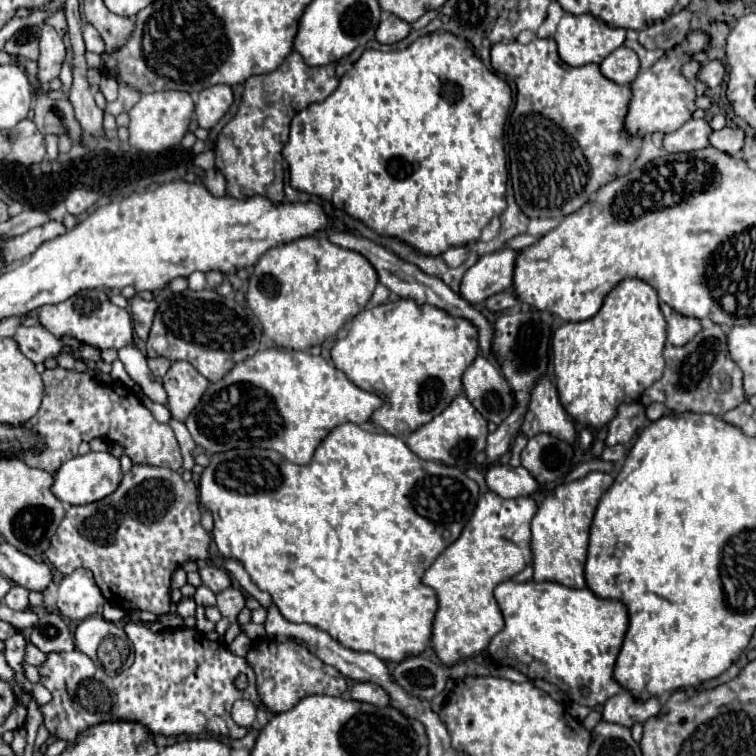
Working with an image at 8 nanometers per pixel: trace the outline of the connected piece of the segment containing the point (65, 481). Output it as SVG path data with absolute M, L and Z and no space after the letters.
M88 452L84 456L74 456L72 460L64 462L54 476L52 494L58 496L66 504L90 504L110 496L122 482L122 468L120 460L114 458L110 452Z

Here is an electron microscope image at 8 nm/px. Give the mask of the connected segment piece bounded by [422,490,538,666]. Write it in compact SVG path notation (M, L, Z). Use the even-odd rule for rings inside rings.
M490 490L484 492L460 538L426 570L422 582L436 590L440 604L434 618L432 646L444 664L452 666L480 654L504 628L502 612L494 600L494 588L532 562L530 520L536 514L536 508L534 498L530 496L506 500Z

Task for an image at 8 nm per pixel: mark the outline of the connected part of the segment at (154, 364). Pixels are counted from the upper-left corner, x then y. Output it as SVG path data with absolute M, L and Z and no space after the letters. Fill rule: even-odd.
M158 356L154 360L148 360L148 366L150 366L150 370L152 370L152 374L156 378L162 378L168 372L168 368L170 368L170 360L164 358L164 356Z

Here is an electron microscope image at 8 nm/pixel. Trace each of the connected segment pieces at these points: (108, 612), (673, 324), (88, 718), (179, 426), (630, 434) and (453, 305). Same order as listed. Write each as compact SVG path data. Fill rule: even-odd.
M104 604L104 610L102 610L102 616L110 622L120 622L126 618L126 612L118 606L112 606L112 604Z
M666 302L660 304L664 318L668 322L668 342L674 346L684 346L688 344L698 332L700 332L700 320L698 318L688 318L678 312L674 312Z
M126 622L124 632L128 634L128 640L134 646L136 660L128 670L116 676L108 676L102 668L90 662L90 658L80 650L52 652L38 666L40 684L44 684L52 694L52 700L40 706L40 712L44 716L44 726L50 732L50 736L72 744L76 736L86 728L100 722L112 722L112 720L144 722L144 726L152 734L166 734L166 736L194 734L194 736L216 736L216 738L242 738L248 732L246 728L238 726L230 718L232 704L240 698L252 700L256 706L260 706L254 672L244 662L244 658L234 656L226 646L222 646L222 642L200 638L200 632L196 628L164 628L160 632L152 632L142 624ZM242 672L248 676L248 686L244 690L238 690L234 686L234 680Z
M172 418L172 420L170 420L170 426L172 426L174 434L176 434L176 440L178 440L180 448L182 448L182 466L184 468L184 472L192 472L195 465L192 452L194 448L196 448L196 444L194 444L194 440L192 440L192 436L190 436L188 428L184 426L184 422L180 422L180 420L174 420L174 418Z
M642 402L622 404L618 408L618 414L614 416L614 420L610 422L606 446L630 442L644 424L646 424L646 408Z
M326 230L328 234L328 240L334 242L336 246L342 246L342 248L348 248L348 250L354 250L354 252L360 252L362 256L366 256L370 260L370 264L376 268L378 276L380 276L380 284L384 284L388 290L392 290L394 294L398 294L400 298L412 298L416 300L418 304L432 304L432 306L438 306L446 312L450 312L452 316L460 316L460 318L466 318L470 320L476 328L478 328L478 334L480 334L480 348L482 350L490 350L492 348L492 336L494 336L494 330L492 330L492 324L476 310L472 308L472 304L468 304L460 294L452 292L440 278L436 276L428 276L424 274L416 264L410 264L406 260L402 260L400 256L396 256L394 252L370 242L368 238L362 238L362 236L356 236L356 234L350 234L350 232L342 232L342 230Z

